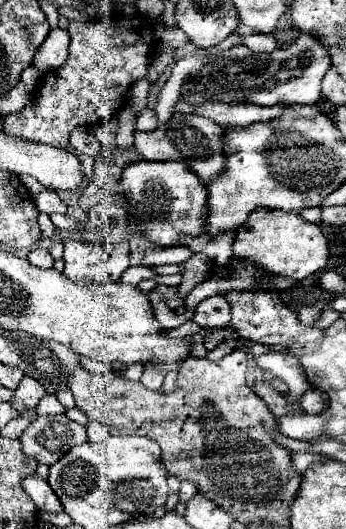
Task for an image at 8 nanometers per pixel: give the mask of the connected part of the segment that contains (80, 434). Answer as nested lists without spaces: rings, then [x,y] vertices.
[[[66,414],[38,416],[20,436],[24,452],[46,466],[52,466],[62,454],[86,440],[86,428],[68,420]]]

